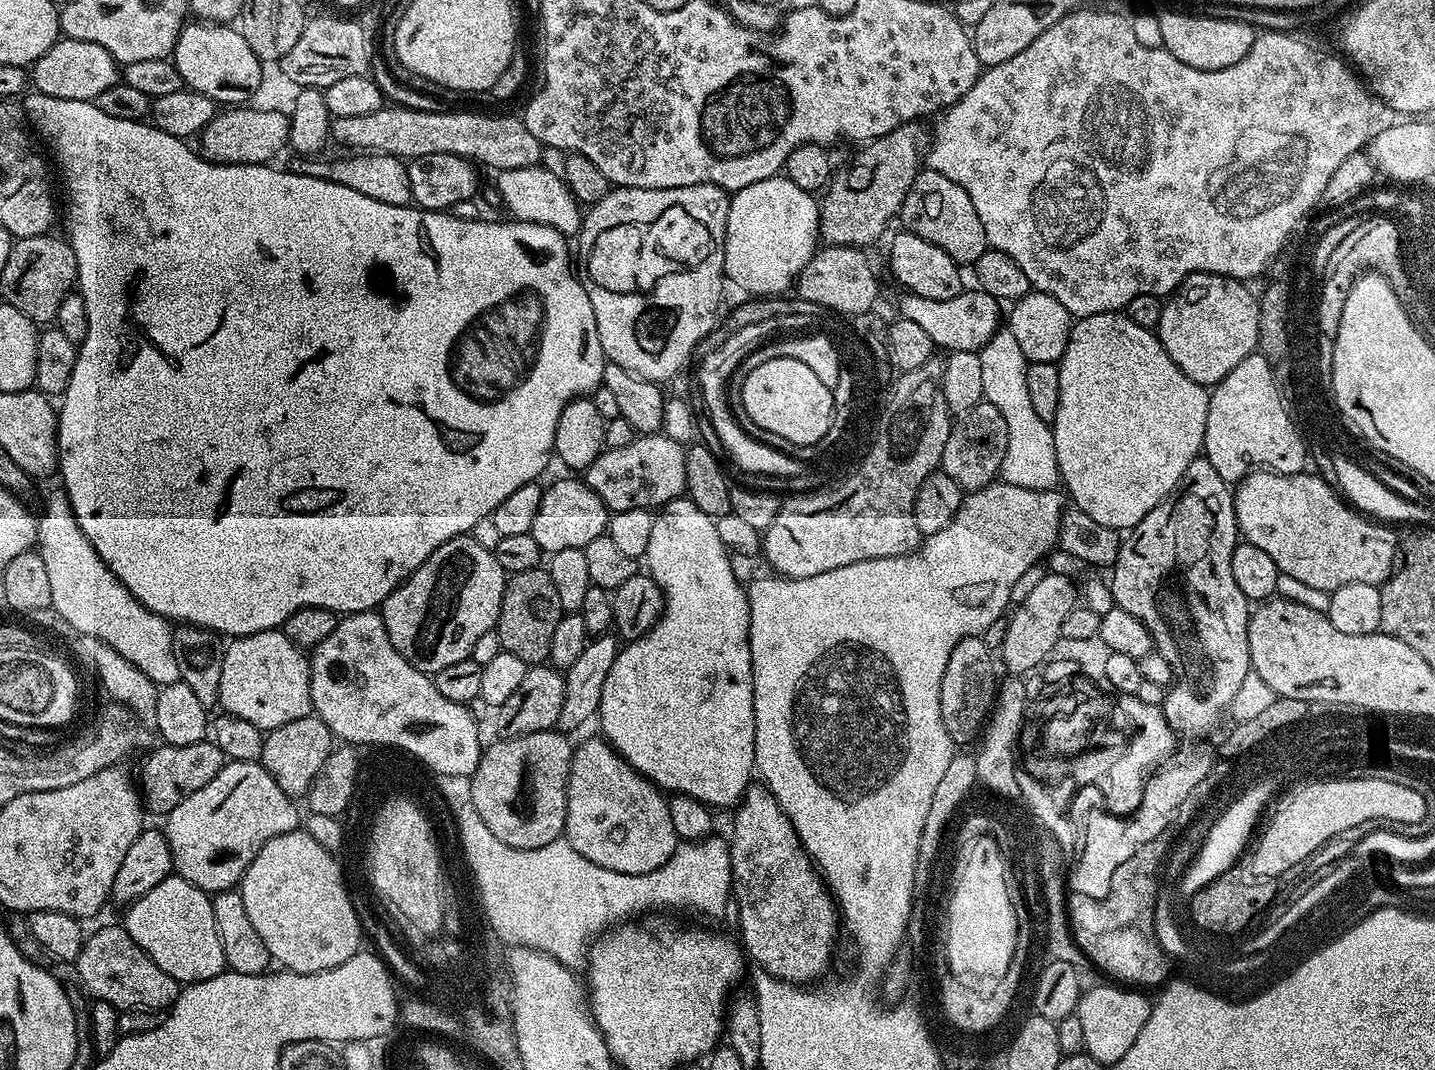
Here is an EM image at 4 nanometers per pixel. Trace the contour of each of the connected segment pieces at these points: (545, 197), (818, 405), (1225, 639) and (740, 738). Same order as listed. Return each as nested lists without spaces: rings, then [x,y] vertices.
[[[535,164],[499,173],[495,178],[496,186],[500,190],[500,200],[508,207],[509,217],[550,226],[566,238],[575,237],[582,223],[581,205],[576,203],[571,190],[564,183],[563,175],[559,171],[551,172],[544,167]]]
[[[770,358],[770,362],[762,362],[762,366],[750,370],[750,374],[739,387],[739,403],[746,406],[746,414],[754,418],[757,428],[772,428],[772,432],[782,430],[782,435],[789,438],[818,438],[821,441],[823,435],[830,430],[832,389],[822,386],[822,381],[815,376],[814,370],[809,370],[794,358]]]
[[[1203,454],[1196,456],[1194,462],[1190,462],[1190,466],[1186,466],[1186,474],[1182,474],[1180,481],[1176,483],[1176,488],[1170,490],[1170,494],[1166,494],[1166,498],[1162,498],[1162,502],[1158,502],[1158,506],[1154,506],[1154,510],[1150,510],[1150,514],[1146,514],[1146,518],[1142,518],[1142,522],[1137,524],[1130,529],[1130,531],[1121,539],[1120,549],[1117,550],[1117,558],[1115,563],[1111,565],[1110,572],[1112,572],[1112,580],[1110,579],[1110,587],[1112,590],[1112,598],[1115,604],[1115,607],[1126,610],[1128,614],[1134,614],[1134,618],[1138,618],[1144,626],[1148,628],[1148,633],[1152,636],[1152,647],[1158,654],[1162,654],[1162,658],[1166,658],[1166,662],[1170,666],[1172,671],[1172,683],[1167,685],[1166,695],[1162,701],[1162,709],[1164,712],[1165,722],[1173,728],[1173,730],[1179,734],[1181,737],[1184,736],[1200,736],[1203,732],[1208,732],[1217,727],[1220,723],[1220,715],[1227,710],[1228,707],[1232,704],[1232,699],[1240,692],[1240,687],[1244,684],[1244,679],[1247,676],[1250,676],[1250,669],[1252,663],[1250,662],[1250,646],[1248,645],[1248,622],[1250,619],[1250,602],[1246,598],[1246,594],[1242,594],[1242,590],[1238,590],[1238,582],[1234,582],[1234,570],[1230,570],[1230,558],[1234,554],[1236,545],[1238,543],[1238,529],[1236,527],[1236,501],[1234,499],[1233,489],[1230,487],[1229,481],[1226,481],[1222,478],[1222,474],[1218,474],[1218,470],[1214,470],[1214,466],[1210,466],[1210,462],[1203,456]]]
[[[687,498],[672,500],[655,513],[654,530],[650,530],[650,546],[645,550],[643,559],[648,560],[647,575],[658,582],[664,592],[664,613],[660,621],[642,638],[627,641],[617,651],[614,666],[610,666],[610,674],[606,674],[606,686],[602,686],[602,698],[598,721],[603,739],[611,744],[619,756],[623,756],[632,768],[637,768],[647,780],[651,780],[657,788],[668,794],[689,796],[698,802],[707,804],[713,809],[731,809],[740,803],[744,791],[753,783],[756,755],[754,754],[754,682],[752,681],[752,655],[750,654],[750,606],[748,593],[731,569],[733,557],[729,549],[724,547],[718,536],[716,521],[706,515],[694,502]]]

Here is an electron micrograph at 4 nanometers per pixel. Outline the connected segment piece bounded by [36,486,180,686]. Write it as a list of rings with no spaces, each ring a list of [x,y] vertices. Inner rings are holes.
[[[63,487],[49,490],[44,500],[44,513],[39,513],[36,524],[36,544],[50,577],[52,607],[58,614],[70,622],[76,634],[98,638],[106,642],[106,646],[118,650],[126,662],[132,662],[156,685],[177,683],[180,672],[172,641],[173,625],[164,617],[146,610],[146,606],[142,606],[142,602],[138,602],[134,594],[118,582],[106,562],[98,558],[94,546],[90,546],[86,534],[82,534],[78,526]]]

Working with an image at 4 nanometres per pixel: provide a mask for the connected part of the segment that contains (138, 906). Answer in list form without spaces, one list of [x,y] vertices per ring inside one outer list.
[[[175,874],[167,876],[154,890],[127,905],[122,927],[170,978],[181,985],[197,984],[225,971],[222,942],[214,926],[214,910],[209,893]]]

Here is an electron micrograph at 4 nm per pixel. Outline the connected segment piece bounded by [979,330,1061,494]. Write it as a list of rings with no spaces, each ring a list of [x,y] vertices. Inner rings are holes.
[[[997,330],[986,342],[986,346],[979,351],[982,358],[982,390],[984,399],[988,400],[998,410],[1002,410],[1002,418],[1006,418],[1006,458],[1002,458],[999,479],[1010,486],[1026,486],[1026,490],[1034,490],[1037,494],[1048,494],[1053,491],[1055,484],[1061,483],[1060,467],[1054,450],[1054,434],[1049,421],[1038,418],[1033,403],[1030,402],[1030,393],[1026,391],[1026,370],[1029,362],[1018,347],[1018,341],[1009,330]]]

